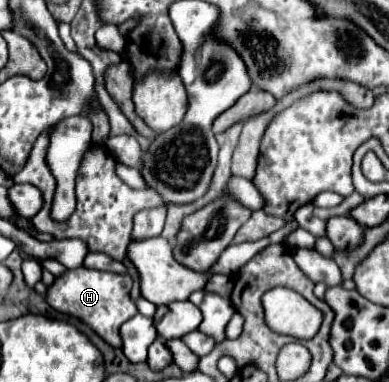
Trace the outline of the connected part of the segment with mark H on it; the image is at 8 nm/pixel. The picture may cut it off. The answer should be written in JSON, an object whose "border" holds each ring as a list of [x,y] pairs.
{"border":[[[85,267],[65,271],[61,277],[57,277],[55,283],[49,287],[47,303],[61,313],[81,319],[111,347],[123,345],[121,337],[119,337],[119,327],[127,319],[135,317],[135,313],[137,313],[137,305],[131,299],[131,277],[129,275],[91,271]]]}

